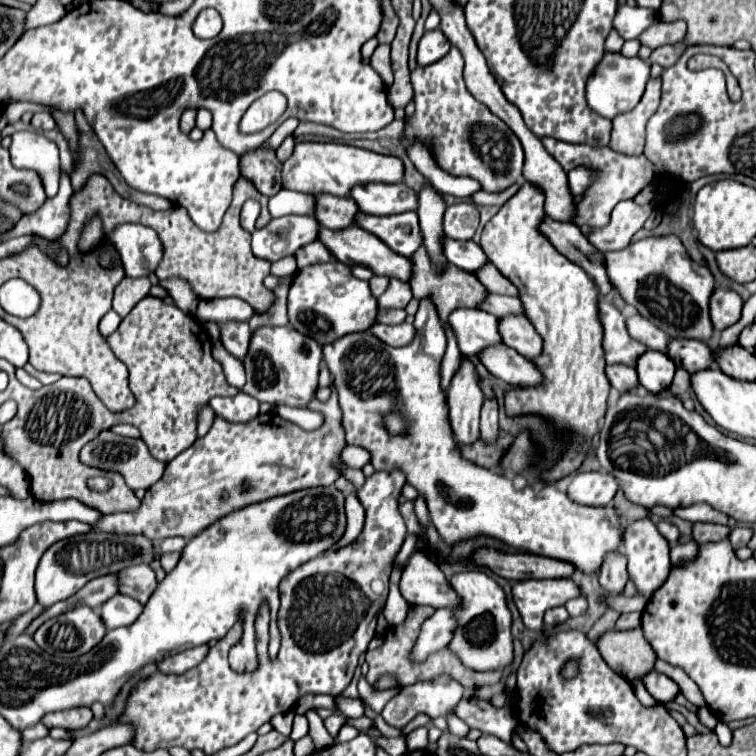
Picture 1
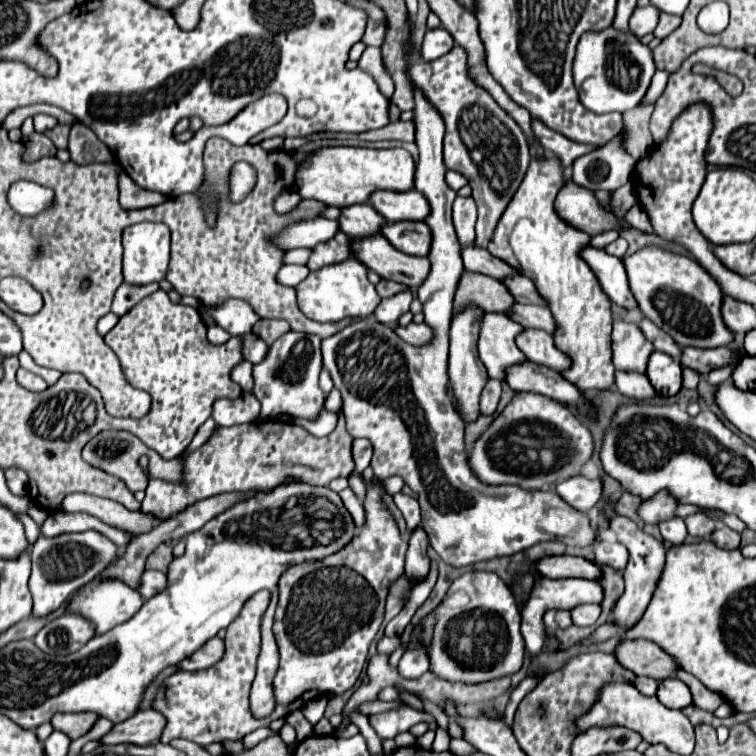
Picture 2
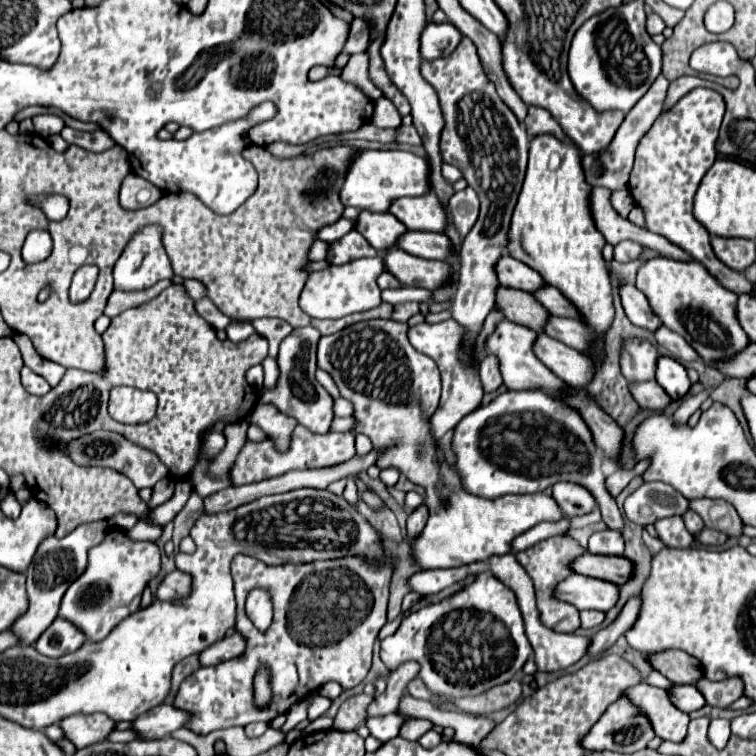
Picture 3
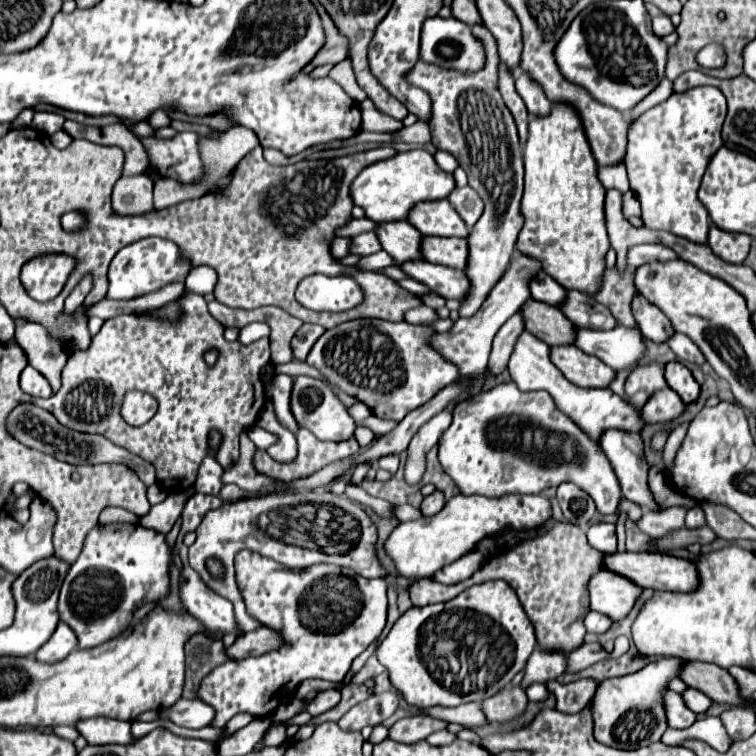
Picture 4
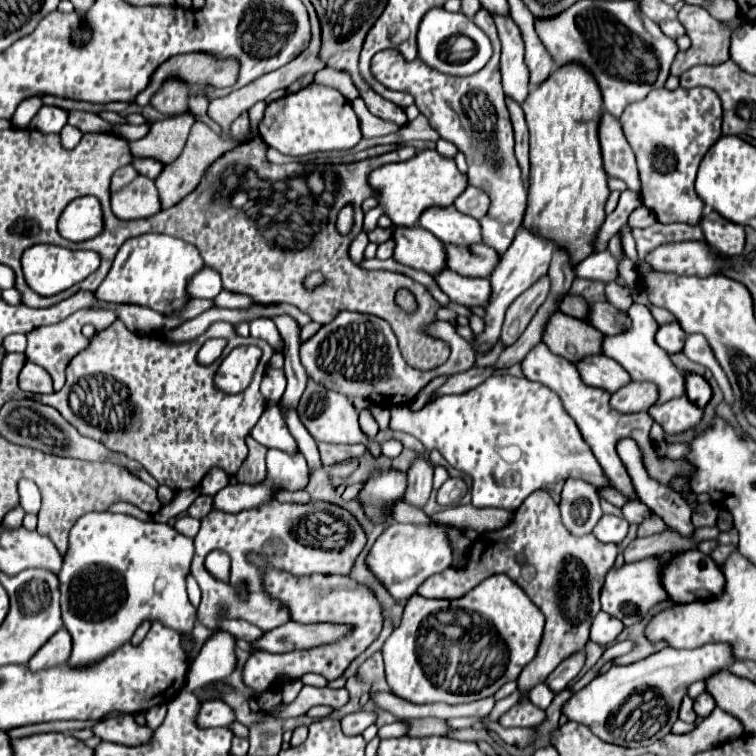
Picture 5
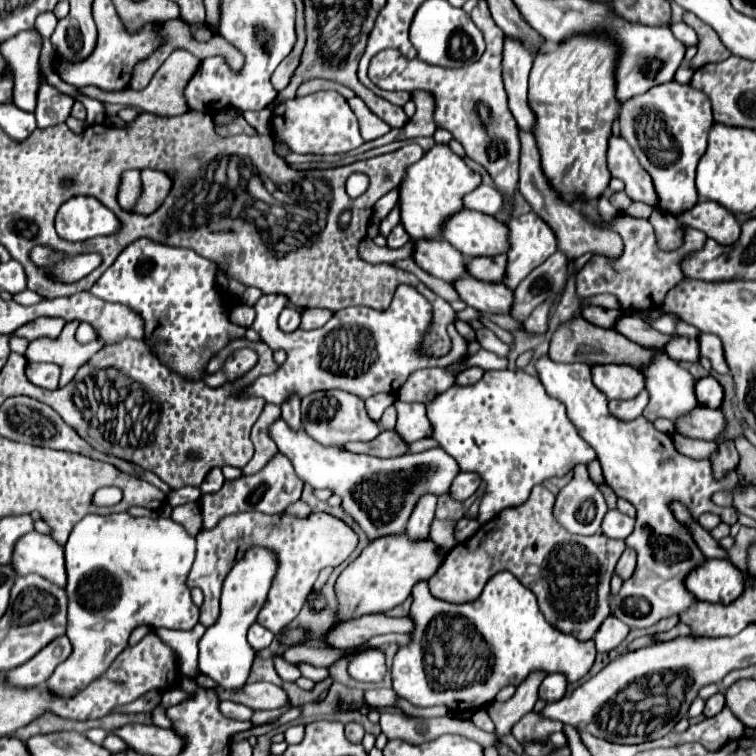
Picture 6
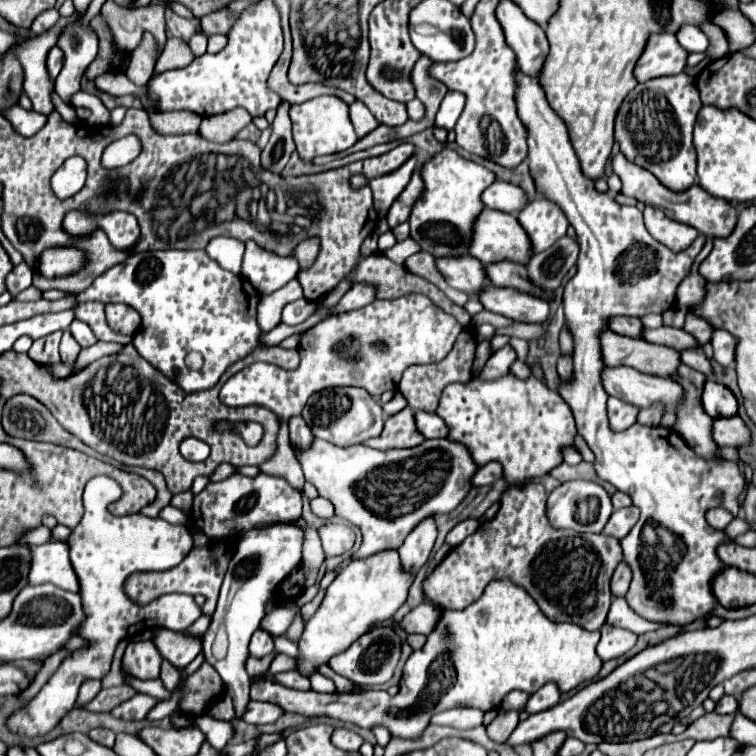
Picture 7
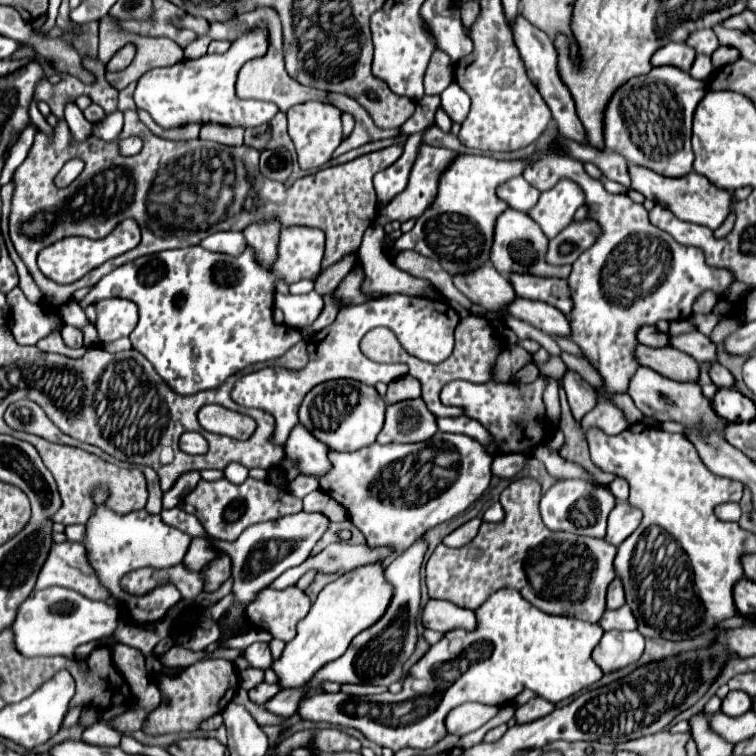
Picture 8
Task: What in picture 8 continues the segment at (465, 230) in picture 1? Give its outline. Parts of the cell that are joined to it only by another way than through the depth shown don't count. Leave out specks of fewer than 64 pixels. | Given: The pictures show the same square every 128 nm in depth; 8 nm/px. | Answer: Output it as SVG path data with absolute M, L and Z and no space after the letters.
M522 176L512 178L508 182L504 182L498 188L498 196L510 204L510 208L520 210L520 212L528 212L536 206L536 200L540 198L540 190L532 188Z

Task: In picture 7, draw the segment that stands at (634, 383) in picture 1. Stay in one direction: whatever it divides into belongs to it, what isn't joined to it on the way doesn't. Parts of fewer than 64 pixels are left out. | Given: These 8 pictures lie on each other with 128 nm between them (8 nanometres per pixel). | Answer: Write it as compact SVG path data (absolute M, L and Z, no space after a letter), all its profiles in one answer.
M740 416L716 418L714 420L714 440L720 446L740 448L740 446L750 444L752 434L750 434L750 428L746 426L746 422Z

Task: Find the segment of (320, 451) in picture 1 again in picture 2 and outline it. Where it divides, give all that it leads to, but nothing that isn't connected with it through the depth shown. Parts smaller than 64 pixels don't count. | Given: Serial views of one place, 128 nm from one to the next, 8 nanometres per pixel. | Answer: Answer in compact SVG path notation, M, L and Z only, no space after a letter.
M344 416L330 436L316 438L306 428L298 424L266 420L260 424L240 424L230 428L216 428L214 436L200 450L192 452L184 460L184 482L172 484L166 480L150 480L146 488L146 498L142 502L142 512L156 514L166 520L186 506L210 498L222 492L236 490L272 490L282 484L288 476L300 478L314 486L328 486L330 480L338 476L350 476L354 470L352 458L352 436L348 436L344 426Z

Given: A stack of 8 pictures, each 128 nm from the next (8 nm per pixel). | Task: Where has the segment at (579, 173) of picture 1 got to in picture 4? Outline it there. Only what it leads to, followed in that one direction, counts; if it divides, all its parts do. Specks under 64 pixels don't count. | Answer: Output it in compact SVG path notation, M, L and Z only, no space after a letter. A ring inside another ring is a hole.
M664 78L664 80L662 80L638 106L634 106L634 108L630 110L630 116L632 116L632 118L640 116L644 110L648 110L648 108L652 108L652 106L664 102L672 92L674 92L674 90L672 90L672 82L670 82L668 78ZM624 164L600 168L600 182L602 182L604 188L616 188L616 190L620 190L620 192L628 192L628 190L630 190Z

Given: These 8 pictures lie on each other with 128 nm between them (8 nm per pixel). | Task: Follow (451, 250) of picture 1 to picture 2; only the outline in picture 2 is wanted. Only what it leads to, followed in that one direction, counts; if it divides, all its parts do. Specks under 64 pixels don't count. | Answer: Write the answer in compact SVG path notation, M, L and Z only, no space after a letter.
M468 246L462 250L462 260L464 260L464 268L470 272L482 272L486 276L492 276L496 280L504 280L508 276L516 276L516 268L512 268L510 264L504 264L504 260L498 260L496 256L492 256L486 248L480 246Z

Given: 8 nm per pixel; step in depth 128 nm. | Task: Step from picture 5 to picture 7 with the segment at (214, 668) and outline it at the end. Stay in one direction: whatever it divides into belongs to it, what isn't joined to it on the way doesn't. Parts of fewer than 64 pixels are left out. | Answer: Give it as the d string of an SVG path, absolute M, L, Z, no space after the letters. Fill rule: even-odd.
M278 522L278 524L270 524L266 528L248 530L238 540L236 552L230 558L230 566L228 566L228 572L222 582L218 606L216 606L216 612L212 614L212 624L202 640L202 652L204 652L206 660L222 676L222 680L228 688L228 694L234 700L236 718L244 716L246 704L250 700L250 694L248 694L250 692L250 676L244 670L244 662L248 658L250 636L256 632L256 628L260 626L260 620L264 618L266 600L272 596L276 586L288 576L288 572L292 572L292 568L296 568L296 564L300 564L302 544L304 544L302 528L298 528L296 524ZM220 626L224 626L224 630L228 634L228 652L222 660L214 658L214 654L212 654L212 642L216 638Z

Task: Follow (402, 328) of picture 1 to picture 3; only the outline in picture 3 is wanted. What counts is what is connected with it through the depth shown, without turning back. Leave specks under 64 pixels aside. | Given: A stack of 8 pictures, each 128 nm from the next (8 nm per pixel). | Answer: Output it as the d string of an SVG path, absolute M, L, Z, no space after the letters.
M450 318L440 324L412 326L408 330L408 338L410 338L410 344L418 352L434 358L442 372L442 398L430 420L432 436L436 436L440 440L448 430L452 430L462 420L462 416L466 416L476 406L480 406L482 396L484 396L484 390L480 384L480 374L478 374L478 368L476 368L476 372L468 372L462 368L464 364L460 364L460 340L464 340L464 328L460 328L460 324L456 324L456 320Z

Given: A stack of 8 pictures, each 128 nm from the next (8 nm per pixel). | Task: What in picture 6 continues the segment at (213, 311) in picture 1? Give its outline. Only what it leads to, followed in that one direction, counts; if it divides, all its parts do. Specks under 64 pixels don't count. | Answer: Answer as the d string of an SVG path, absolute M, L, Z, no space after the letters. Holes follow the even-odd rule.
M398 286L394 300L388 310L374 310L368 306L352 306L344 308L344 318L336 314L336 326L322 326L322 332L314 338L298 338L296 332L280 332L278 314L274 310L266 310L266 300L280 300L280 294L264 294L256 304L256 318L252 328L262 336L262 340L270 348L286 350L288 358L280 370L272 374L272 380L254 380L252 384L242 388L242 396L258 396L264 398L268 404L282 406L288 396L308 396L316 390L340 388L352 392L360 398L370 398L378 392L398 392L398 388L406 382L406 378L420 368L434 368L446 366L462 356L468 356L466 348L468 342L458 334L454 324L448 326L448 334L452 340L452 348L444 356L428 356L422 354L424 336L432 324L432 304L416 292L412 286ZM366 332L370 332L374 340L376 354L366 354ZM322 344L324 344L324 368L322 368Z

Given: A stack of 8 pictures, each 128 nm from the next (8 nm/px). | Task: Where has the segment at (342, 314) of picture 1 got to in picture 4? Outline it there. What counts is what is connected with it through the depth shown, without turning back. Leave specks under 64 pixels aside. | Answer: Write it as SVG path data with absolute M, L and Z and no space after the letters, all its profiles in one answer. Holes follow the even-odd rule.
M380 250L380 252L372 254L372 256L364 256L364 258L358 262L358 266L364 268L364 270L380 270L380 268L384 268L384 266L390 266L392 262L394 262L392 256L388 256L388 252L384 252L384 250ZM306 276L296 290L296 300L316 312L330 310L342 312L354 308L362 302L362 292L358 286L350 286L350 276Z

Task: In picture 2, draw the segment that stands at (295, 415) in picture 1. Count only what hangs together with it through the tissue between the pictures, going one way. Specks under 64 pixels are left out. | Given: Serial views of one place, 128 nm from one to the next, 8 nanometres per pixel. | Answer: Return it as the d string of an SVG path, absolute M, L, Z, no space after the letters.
M324 410L320 416L318 416L320 420L314 420L314 422L308 422L308 420L294 420L294 422L298 422L300 426L304 426L308 432L312 432L314 436L326 436L326 434L330 434L334 428L336 428L336 424L338 424L338 414L332 414L332 412L328 412L328 410Z

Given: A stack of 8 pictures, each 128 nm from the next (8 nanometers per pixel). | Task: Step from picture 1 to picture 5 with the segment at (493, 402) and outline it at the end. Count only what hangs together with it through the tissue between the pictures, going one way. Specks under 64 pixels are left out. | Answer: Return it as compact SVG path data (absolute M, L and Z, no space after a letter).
M546 274L536 284L532 284L532 288L524 290L512 302L512 306L508 306L506 318L504 318L504 326L502 326L502 334L500 334L502 342L506 346L514 344L518 340L518 336L526 330L528 322L532 320L532 316L536 314L540 304L546 300L548 292L550 292L550 278Z

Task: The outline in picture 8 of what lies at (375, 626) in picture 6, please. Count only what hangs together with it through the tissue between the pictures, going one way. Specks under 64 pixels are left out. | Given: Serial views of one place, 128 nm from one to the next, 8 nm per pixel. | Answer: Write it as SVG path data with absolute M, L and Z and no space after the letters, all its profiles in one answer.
M430 600L424 606L422 622L426 628L438 630L438 632L450 632L456 628L472 630L472 628L476 628L476 612L468 610L468 608L460 608L452 602Z

